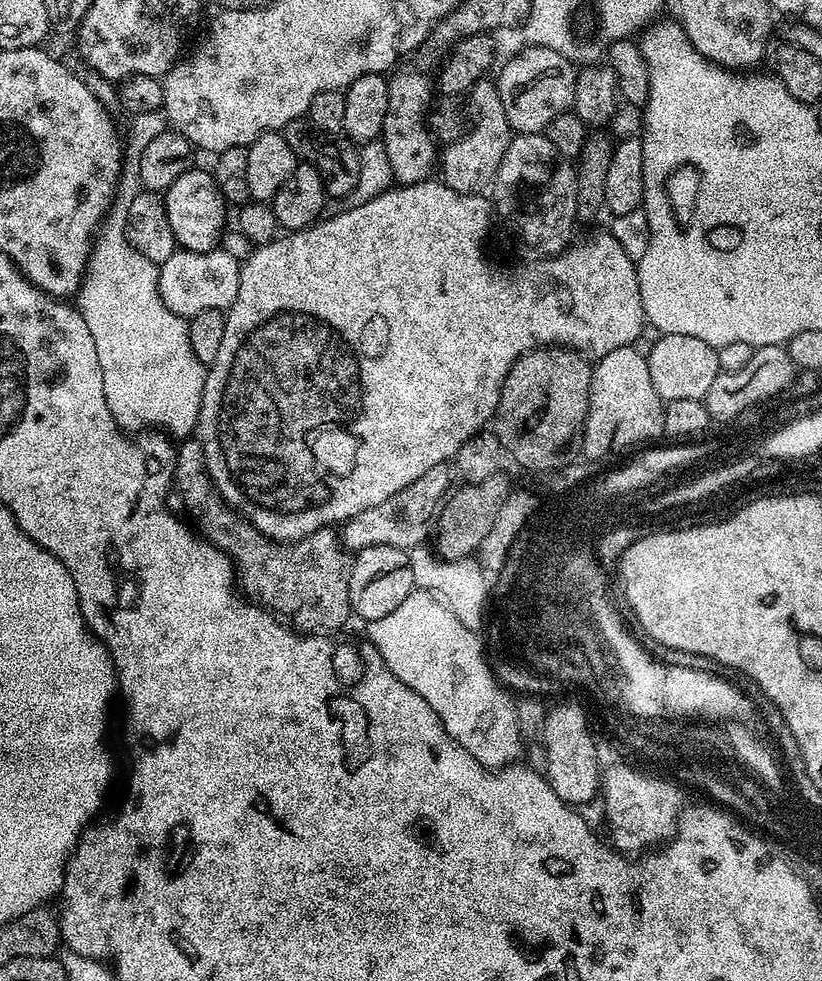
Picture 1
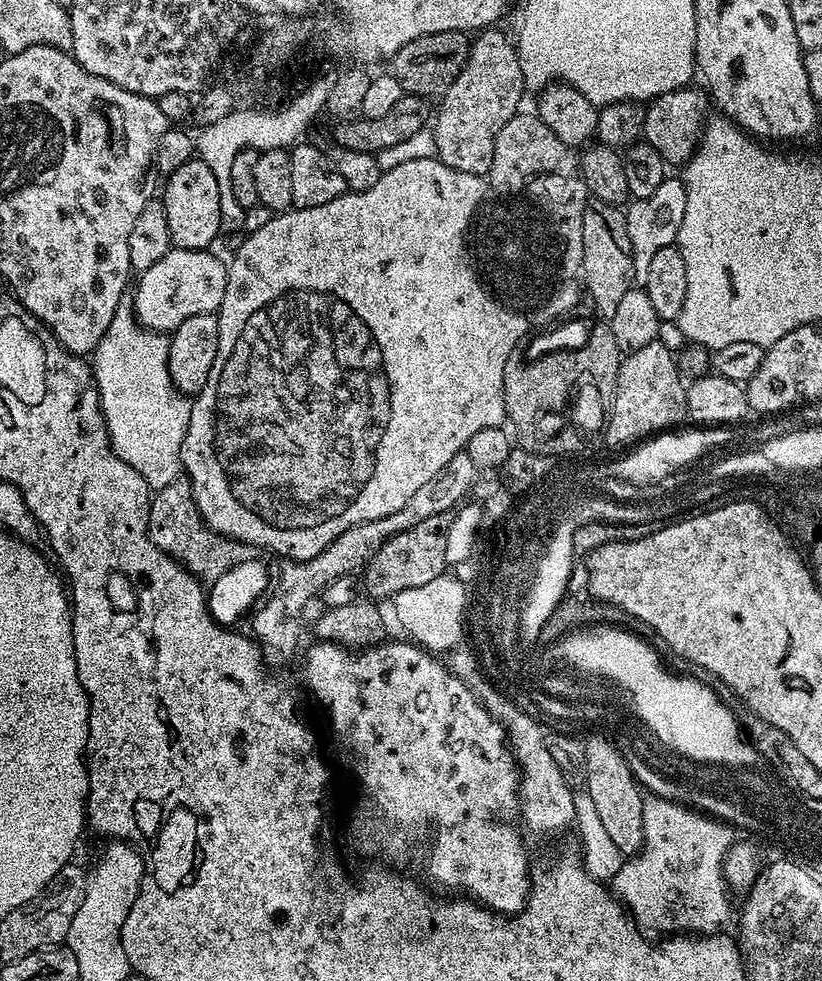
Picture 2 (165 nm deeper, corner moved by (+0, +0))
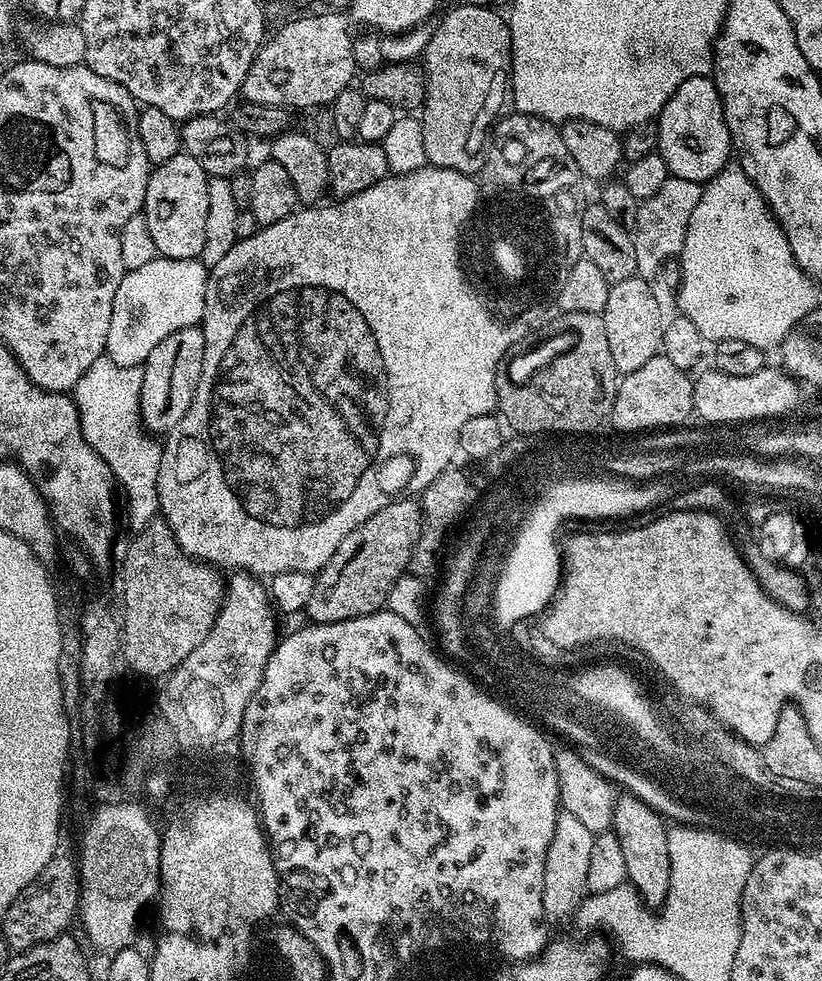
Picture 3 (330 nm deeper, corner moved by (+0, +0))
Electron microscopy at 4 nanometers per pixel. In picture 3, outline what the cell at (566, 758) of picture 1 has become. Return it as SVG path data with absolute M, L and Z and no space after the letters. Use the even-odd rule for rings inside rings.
M634 795L616 796L611 831L616 833L622 858L626 860L627 883L640 893L649 908L659 909L670 890L670 856L666 850L668 831L666 820Z

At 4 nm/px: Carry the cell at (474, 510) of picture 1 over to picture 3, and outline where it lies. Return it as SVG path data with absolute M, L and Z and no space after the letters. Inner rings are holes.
M404 498L392 501L342 538L338 550L334 550L324 567L315 573L316 585L306 609L311 623L346 622L355 616L369 616L385 607L389 591L386 585L395 583L398 574L411 565L412 549L420 536L420 521L414 518L413 509L412 512L408 509L408 502Z

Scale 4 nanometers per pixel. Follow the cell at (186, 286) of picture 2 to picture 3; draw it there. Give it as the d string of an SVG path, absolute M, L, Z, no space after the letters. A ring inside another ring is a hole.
M162 255L138 270L125 272L122 282L118 282L118 294L114 294L114 314L110 314L110 334L106 334L107 359L123 368L141 367L162 338L170 338L174 330L197 327L204 318L208 274L209 269L199 259L179 260Z

